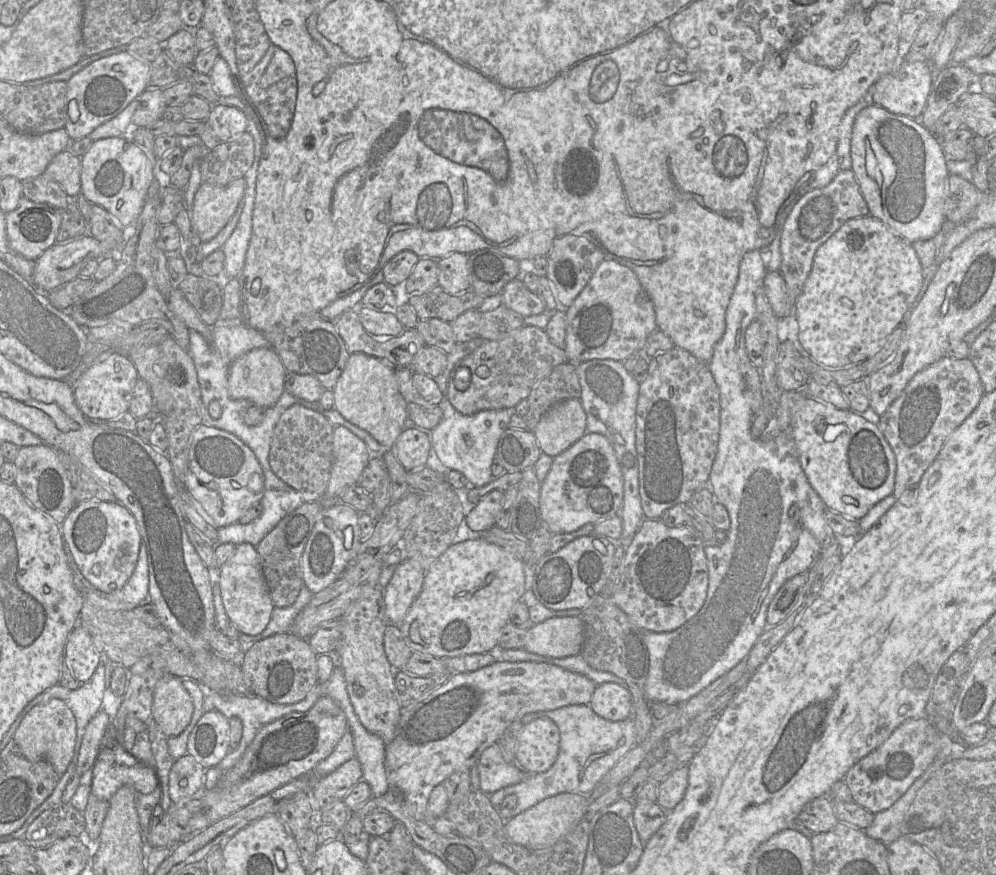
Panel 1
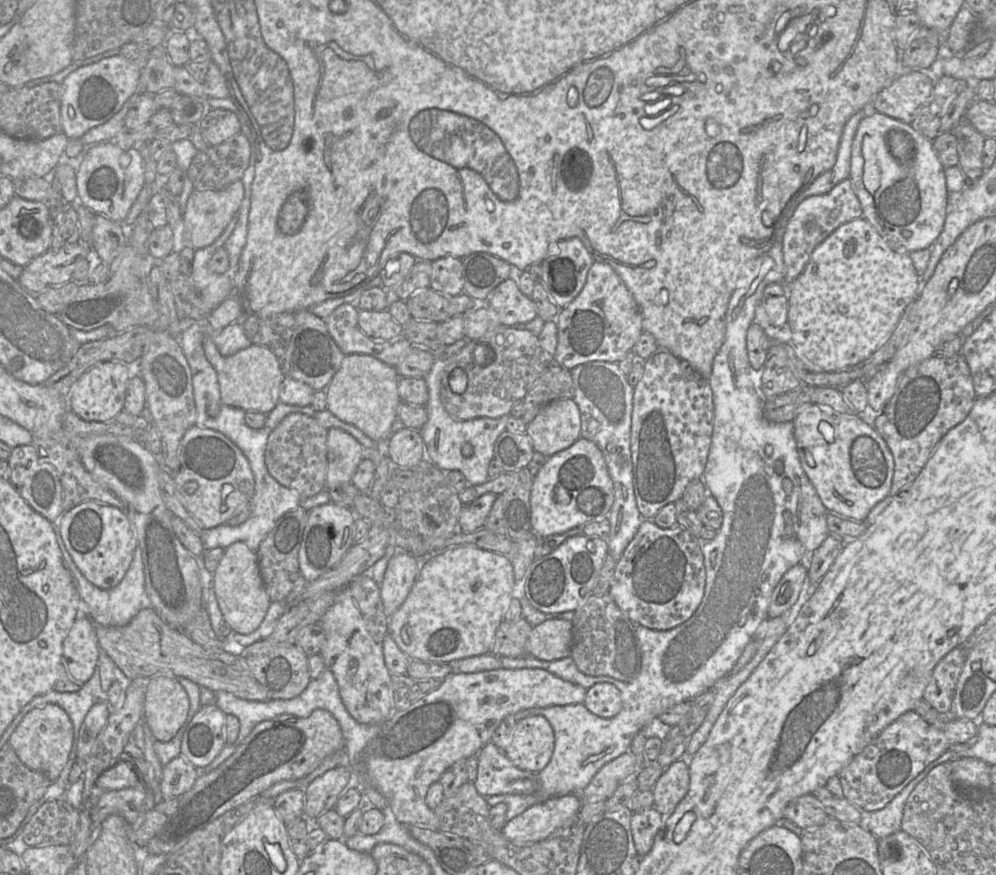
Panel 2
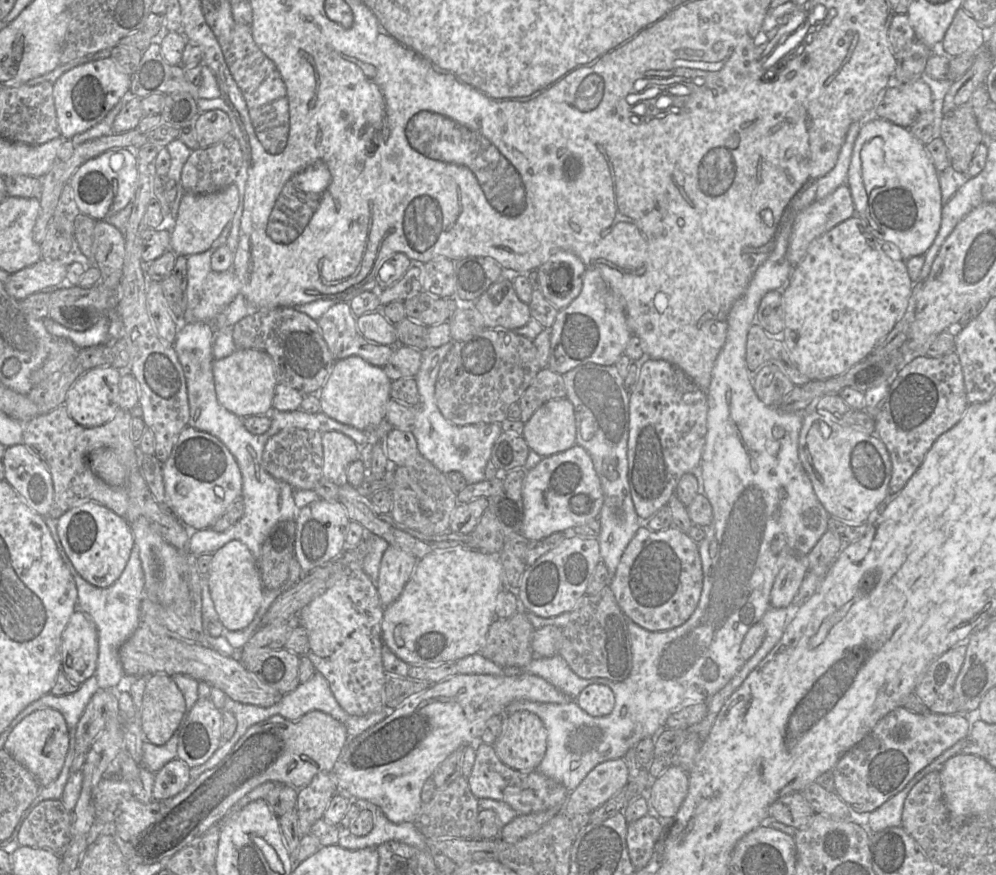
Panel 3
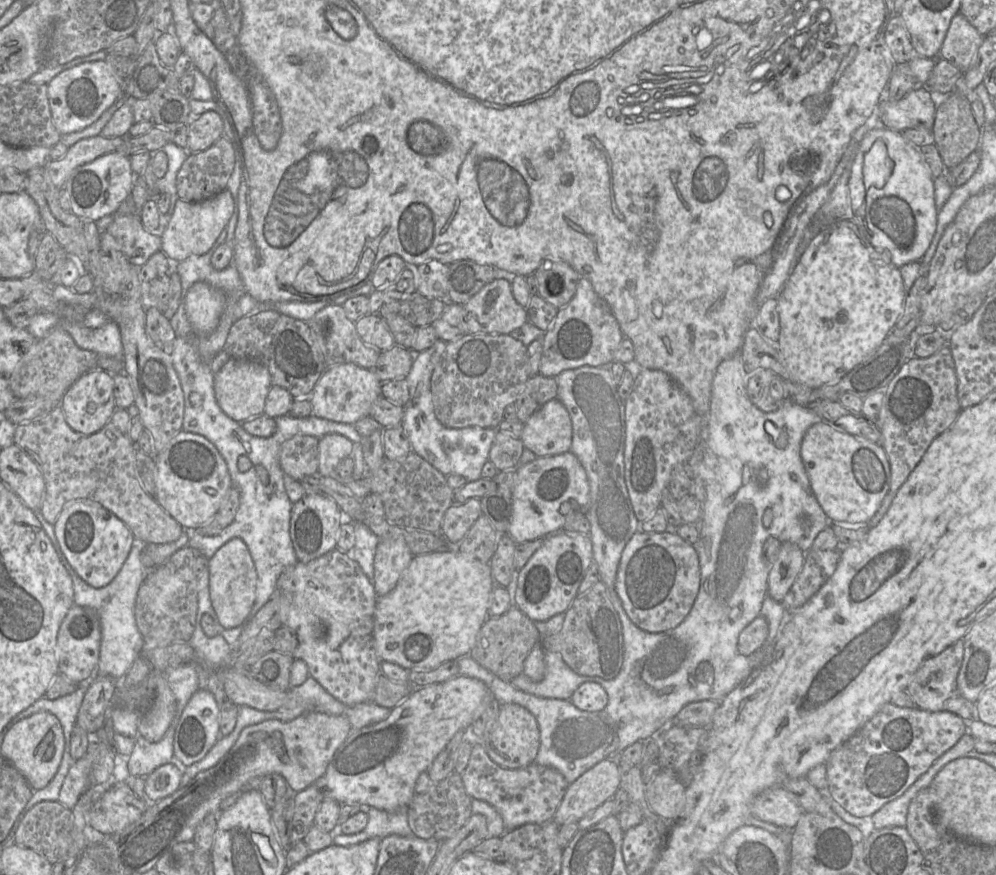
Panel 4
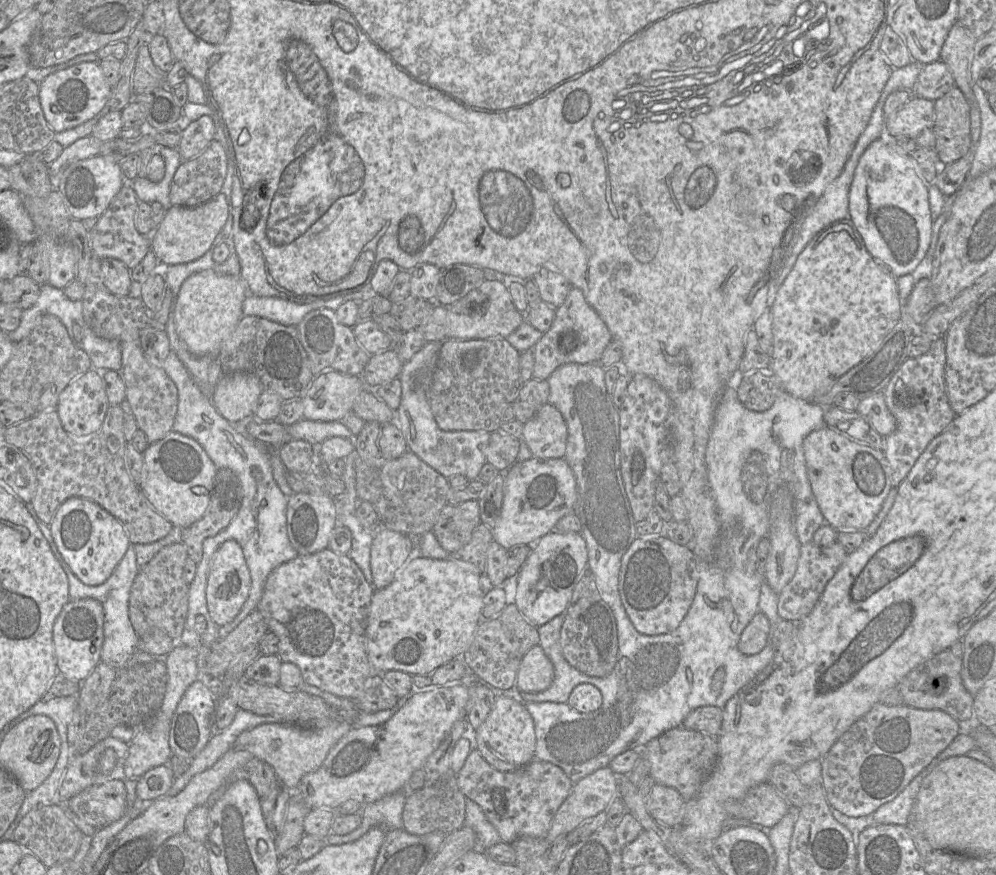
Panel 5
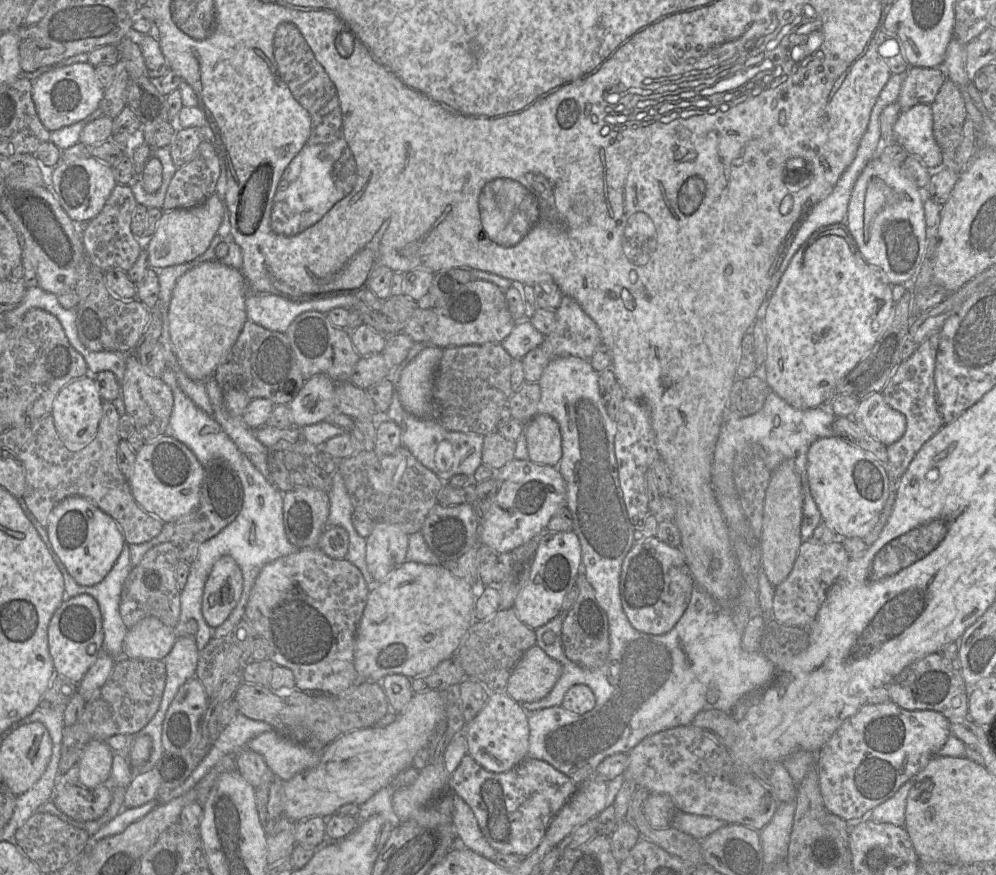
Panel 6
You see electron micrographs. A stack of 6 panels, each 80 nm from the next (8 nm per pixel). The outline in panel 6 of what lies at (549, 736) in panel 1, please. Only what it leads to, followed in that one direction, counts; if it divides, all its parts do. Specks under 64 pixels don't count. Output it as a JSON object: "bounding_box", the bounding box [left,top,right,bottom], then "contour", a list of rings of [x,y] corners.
{"bounding_box":[463,691,528,772],"contour":[[[506,691],[492,692],[484,708],[472,721],[466,723],[463,733],[468,743],[467,753],[488,771],[508,772],[528,757],[528,713]]]}

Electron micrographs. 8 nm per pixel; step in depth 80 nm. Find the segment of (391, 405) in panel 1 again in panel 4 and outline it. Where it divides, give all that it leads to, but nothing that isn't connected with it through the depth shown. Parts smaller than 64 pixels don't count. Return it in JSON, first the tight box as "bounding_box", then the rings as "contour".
{"bounding_box":[309,363,382,425],"contour":[[[353,363],[328,367],[315,384],[309,400],[312,415],[337,423],[353,425],[359,419],[369,416],[373,402],[381,396],[382,382],[374,371]]]}

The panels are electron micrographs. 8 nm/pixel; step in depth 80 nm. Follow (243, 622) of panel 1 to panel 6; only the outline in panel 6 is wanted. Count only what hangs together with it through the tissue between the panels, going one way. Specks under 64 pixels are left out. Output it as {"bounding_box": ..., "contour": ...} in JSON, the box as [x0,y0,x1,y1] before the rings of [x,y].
{"bounding_box":[202,555,243,628],"contour":[[[229,555],[214,564],[204,587],[202,614],[211,628],[220,626],[237,606],[243,591],[243,575]]]}

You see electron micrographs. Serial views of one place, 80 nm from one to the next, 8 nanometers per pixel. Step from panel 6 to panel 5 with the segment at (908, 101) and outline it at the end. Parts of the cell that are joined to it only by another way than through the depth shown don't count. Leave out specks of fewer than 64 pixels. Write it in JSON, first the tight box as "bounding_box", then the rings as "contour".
{"bounding_box":[912,60,955,101],"contour":[[[941,60],[923,66],[912,95],[935,101],[954,87],[955,81],[949,67]]]}

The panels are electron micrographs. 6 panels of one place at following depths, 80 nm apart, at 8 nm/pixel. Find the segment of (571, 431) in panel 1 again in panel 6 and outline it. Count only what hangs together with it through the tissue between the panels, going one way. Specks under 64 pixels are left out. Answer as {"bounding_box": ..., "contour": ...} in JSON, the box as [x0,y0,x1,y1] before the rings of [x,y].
{"bounding_box":[524,414,562,467],"contour":[[[537,414],[524,425],[528,459],[557,467],[562,457],[562,437],[557,421],[548,414]]]}

